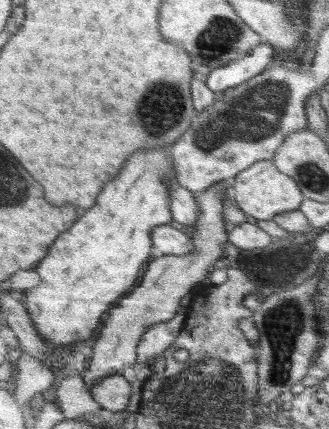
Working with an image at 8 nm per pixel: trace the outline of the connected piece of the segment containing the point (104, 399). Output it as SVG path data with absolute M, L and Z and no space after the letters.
M114 373L104 379L100 379L90 388L93 400L106 411L114 413L124 410L130 404L130 384L126 382L126 377Z

